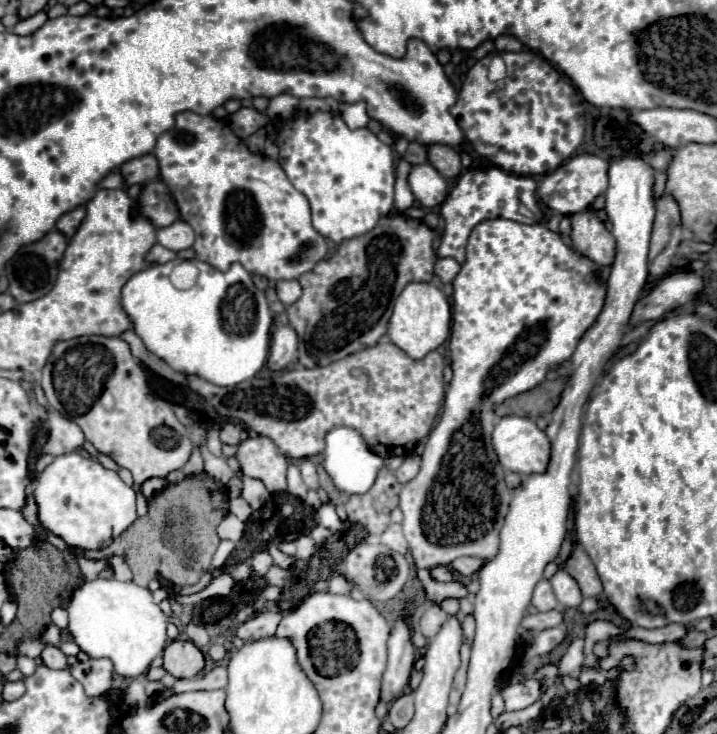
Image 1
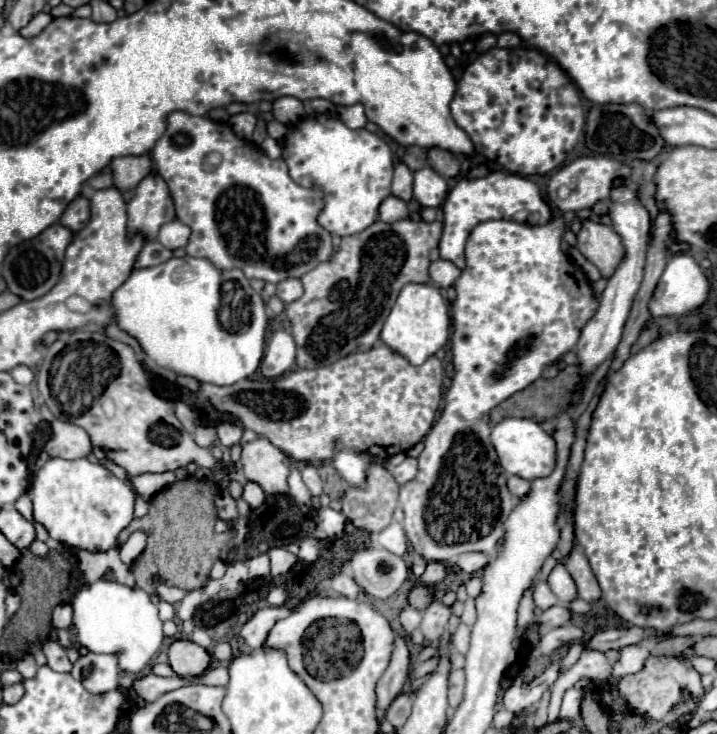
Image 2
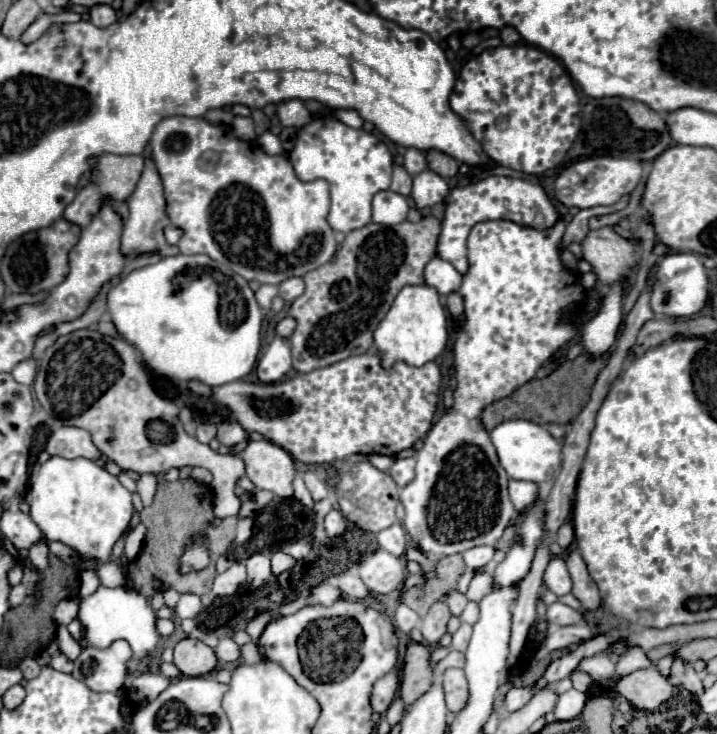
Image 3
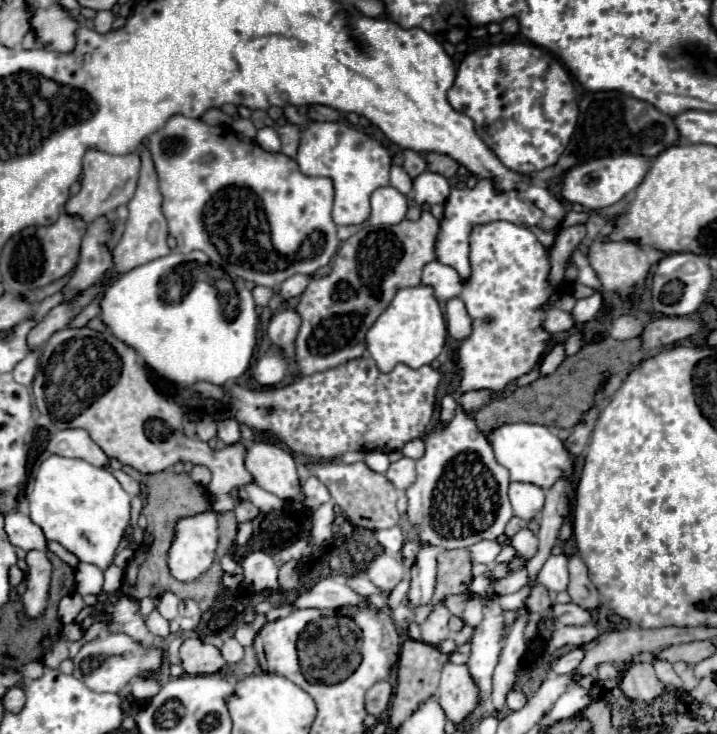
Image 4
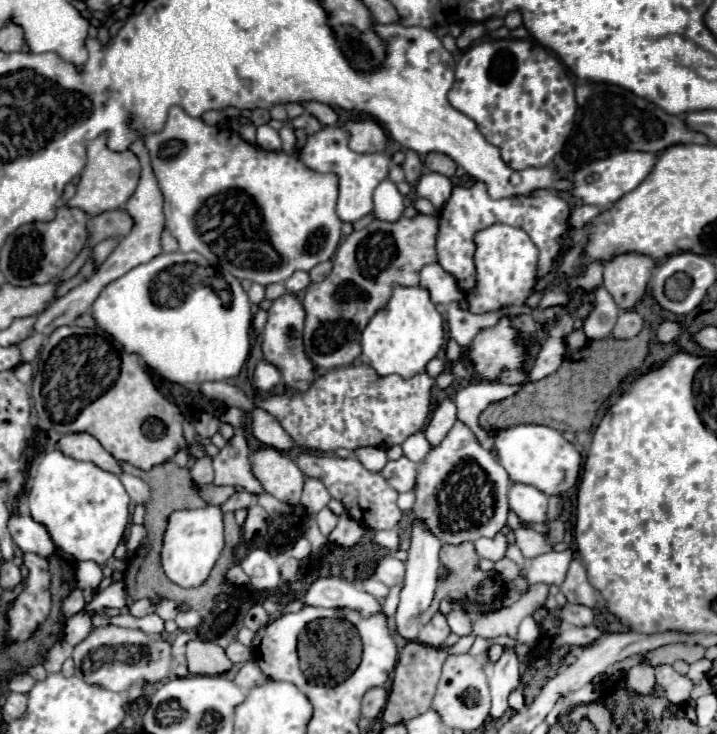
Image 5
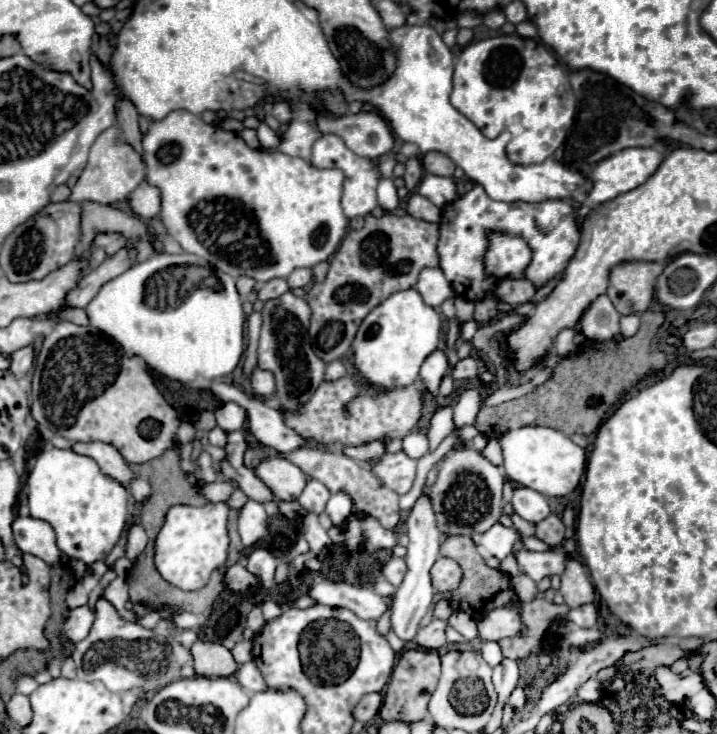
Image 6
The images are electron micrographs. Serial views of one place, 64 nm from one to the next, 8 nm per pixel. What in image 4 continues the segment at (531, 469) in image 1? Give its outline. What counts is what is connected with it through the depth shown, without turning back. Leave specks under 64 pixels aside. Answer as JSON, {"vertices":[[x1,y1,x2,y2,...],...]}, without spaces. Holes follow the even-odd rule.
{"vertices":[[514,422,514,424,504,424,496,428,490,434,490,442,496,454,496,460,508,468,510,480,518,482,530,482,540,488,550,488,558,478,562,476,572,476,574,472,574,462,564,450,564,442,552,434,548,426,540,424,528,424,528,422]]}

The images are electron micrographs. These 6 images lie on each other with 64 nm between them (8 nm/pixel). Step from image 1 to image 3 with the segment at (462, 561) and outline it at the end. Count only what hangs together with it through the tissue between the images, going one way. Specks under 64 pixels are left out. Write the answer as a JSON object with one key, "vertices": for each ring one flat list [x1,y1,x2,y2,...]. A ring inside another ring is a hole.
{"vertices":[[478,546,478,548,472,548,472,550,464,552,462,560,464,560,468,570,480,570,480,568,484,568,492,560,494,552,496,550,492,546]]}

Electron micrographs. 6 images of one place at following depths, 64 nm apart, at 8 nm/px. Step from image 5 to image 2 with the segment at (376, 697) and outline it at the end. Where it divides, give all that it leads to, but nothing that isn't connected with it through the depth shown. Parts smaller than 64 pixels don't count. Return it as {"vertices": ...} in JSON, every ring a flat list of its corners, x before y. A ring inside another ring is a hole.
{"vertices":[[396,636,390,664,388,664,386,672,382,674,382,678,378,680,378,688,376,688,378,704,376,706,386,710,394,702,394,698,404,690,408,678,410,678,408,644,406,644,406,640,402,636]]}

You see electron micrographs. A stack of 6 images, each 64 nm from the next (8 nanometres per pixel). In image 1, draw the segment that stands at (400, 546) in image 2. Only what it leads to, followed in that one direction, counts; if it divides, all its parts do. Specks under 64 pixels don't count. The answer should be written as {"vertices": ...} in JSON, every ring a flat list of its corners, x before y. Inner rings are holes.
{"vertices":[[390,524,390,526,386,528,386,532,382,534,382,542,384,542,388,548,400,552,400,554,406,554,406,552,408,552,408,542,406,542,406,538,404,538,404,534,402,534,402,526,400,526,400,524]]}

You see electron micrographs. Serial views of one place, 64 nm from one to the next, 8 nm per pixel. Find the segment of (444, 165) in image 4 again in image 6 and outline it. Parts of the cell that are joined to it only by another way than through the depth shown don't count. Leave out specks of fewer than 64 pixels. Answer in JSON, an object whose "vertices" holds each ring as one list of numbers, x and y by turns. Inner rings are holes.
{"vertices":[[440,152,424,154,422,156,422,166,424,166,426,172,438,174,438,176,452,176,454,170,456,170,456,164,448,156,444,156]]}

